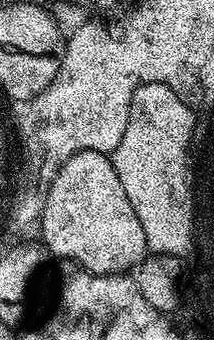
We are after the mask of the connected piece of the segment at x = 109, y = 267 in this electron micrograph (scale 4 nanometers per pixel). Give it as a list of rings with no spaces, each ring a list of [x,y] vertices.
[[[88,149],[87,151],[79,151],[75,155],[71,155],[71,159],[67,159],[67,163],[63,163],[63,167],[57,172],[55,179],[49,184],[49,192],[44,194],[44,201],[45,206],[39,209],[39,217],[41,213],[42,237],[40,240],[43,242],[44,248],[52,256],[54,253],[57,257],[66,257],[67,260],[74,261],[77,267],[80,267],[86,273],[115,273],[118,275],[125,275],[130,271],[136,270],[137,266],[145,260],[147,250],[145,248],[143,227],[139,224],[139,215],[135,215],[135,207],[131,207],[131,199],[127,199],[127,191],[123,191],[123,183],[119,183],[119,175],[115,175],[115,167],[113,166],[113,159],[110,154]]]

